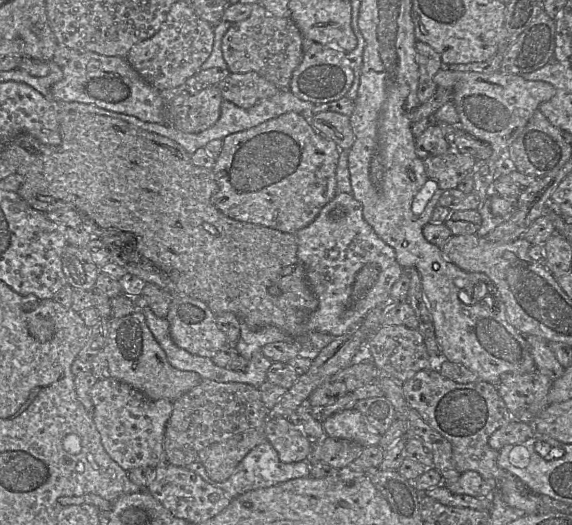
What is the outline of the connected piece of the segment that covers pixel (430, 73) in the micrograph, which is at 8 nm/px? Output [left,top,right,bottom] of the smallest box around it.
[415,40,443,104]

